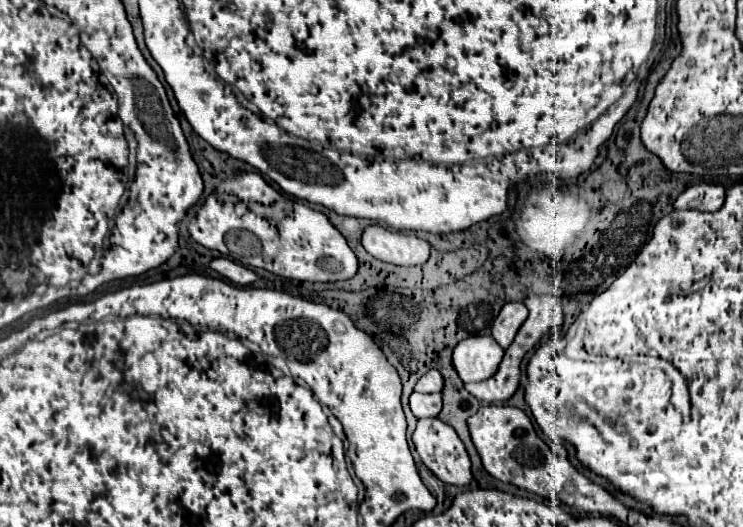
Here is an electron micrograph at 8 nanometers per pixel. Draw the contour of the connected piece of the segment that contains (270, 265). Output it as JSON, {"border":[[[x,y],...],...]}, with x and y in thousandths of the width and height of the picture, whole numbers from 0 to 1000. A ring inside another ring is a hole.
{"border":[[[319,328],[300,336],[289,362],[279,370],[273,389],[262,400],[262,416],[252,427],[252,435],[257,454],[262,454],[268,465],[295,476],[306,491],[330,507],[349,507],[384,529],[419,537],[464,533],[480,518],[480,488],[467,465],[467,454],[445,427],[445,419],[432,400],[416,397],[402,381],[381,374],[349,328]]]}

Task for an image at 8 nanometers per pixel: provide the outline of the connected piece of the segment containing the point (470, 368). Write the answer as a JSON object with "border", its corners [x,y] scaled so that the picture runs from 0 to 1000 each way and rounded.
{"border":[[[634,639],[610,662],[610,696],[623,727],[653,723],[669,704],[677,674],[664,639]]]}

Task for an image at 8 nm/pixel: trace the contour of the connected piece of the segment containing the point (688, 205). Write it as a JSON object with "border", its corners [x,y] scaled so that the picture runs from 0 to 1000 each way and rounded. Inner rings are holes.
{"border":[[[938,347],[922,359],[906,385],[908,397],[938,397],[938,400],[962,400],[970,397],[976,381],[976,359],[960,347]]]}

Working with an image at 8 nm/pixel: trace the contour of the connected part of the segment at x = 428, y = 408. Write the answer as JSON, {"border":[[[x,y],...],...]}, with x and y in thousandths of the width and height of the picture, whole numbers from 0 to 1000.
{"border":[[[553,746],[550,772],[561,795],[588,791],[594,780],[594,746],[572,750],[572,746]]]}

